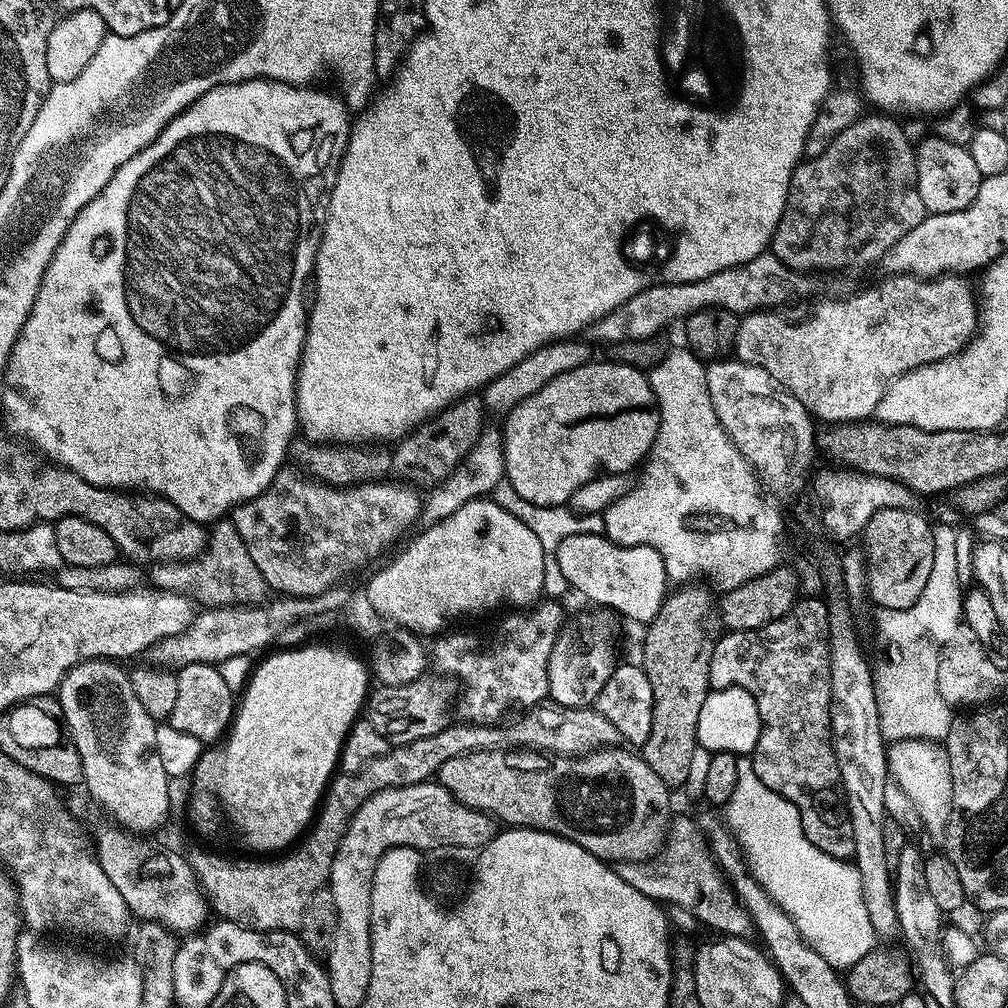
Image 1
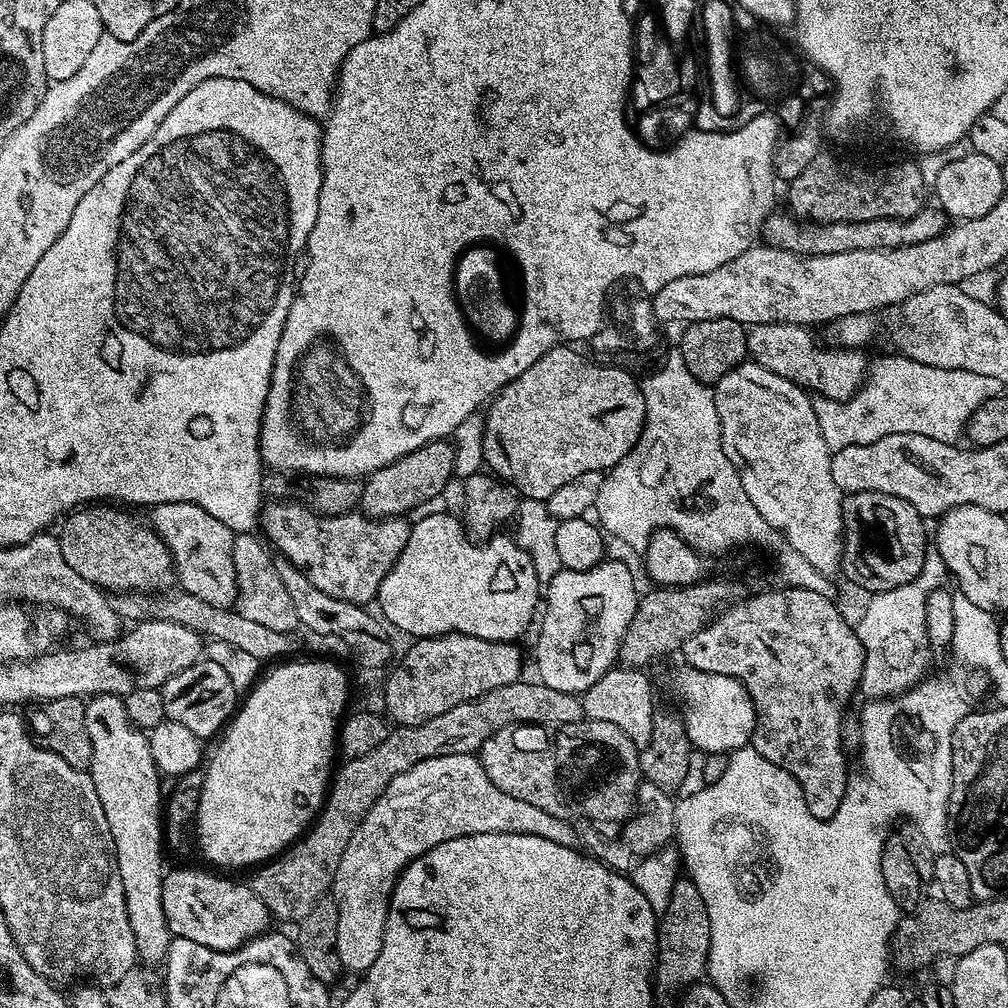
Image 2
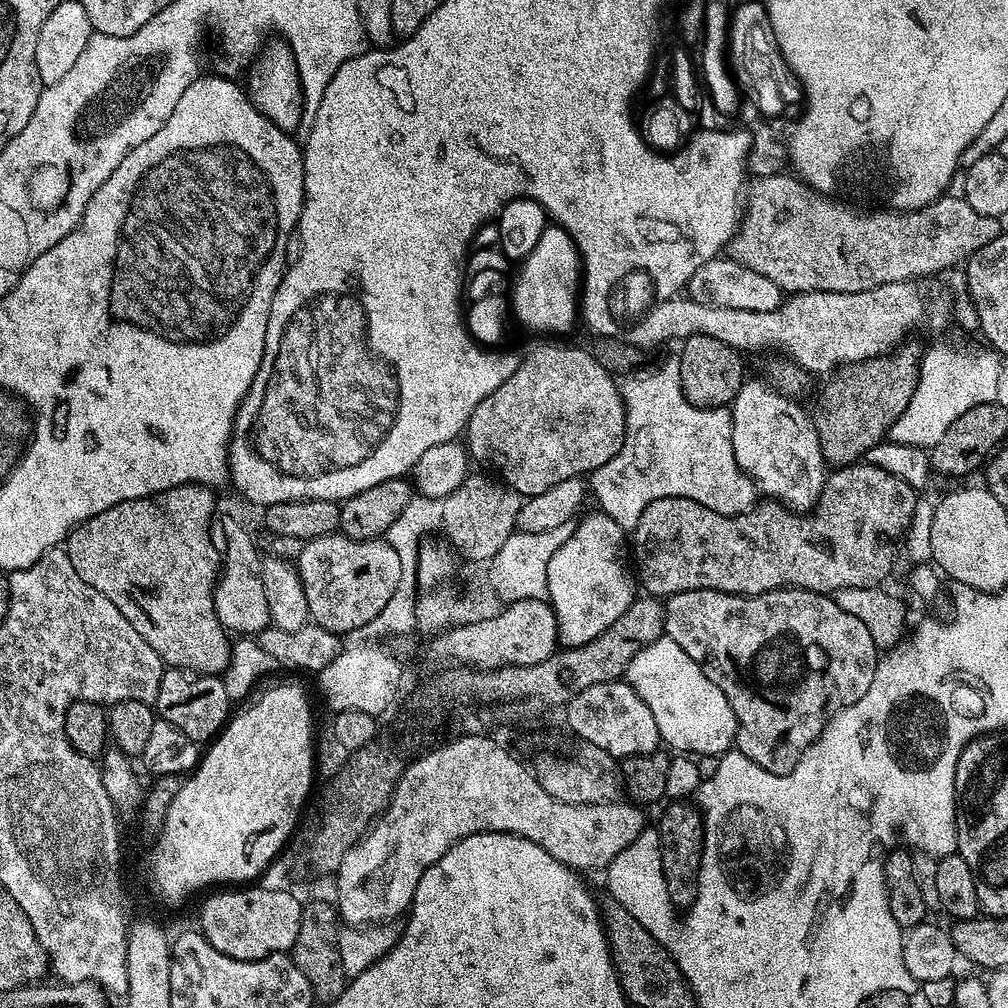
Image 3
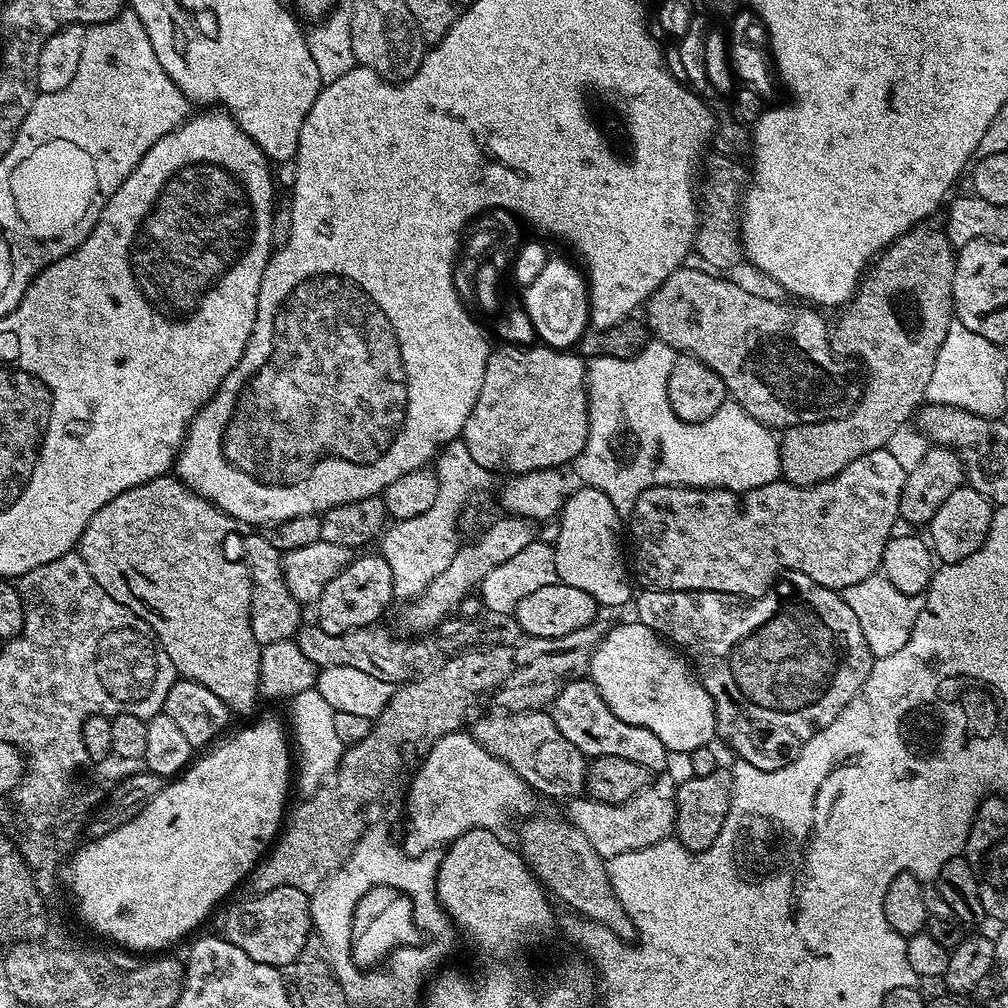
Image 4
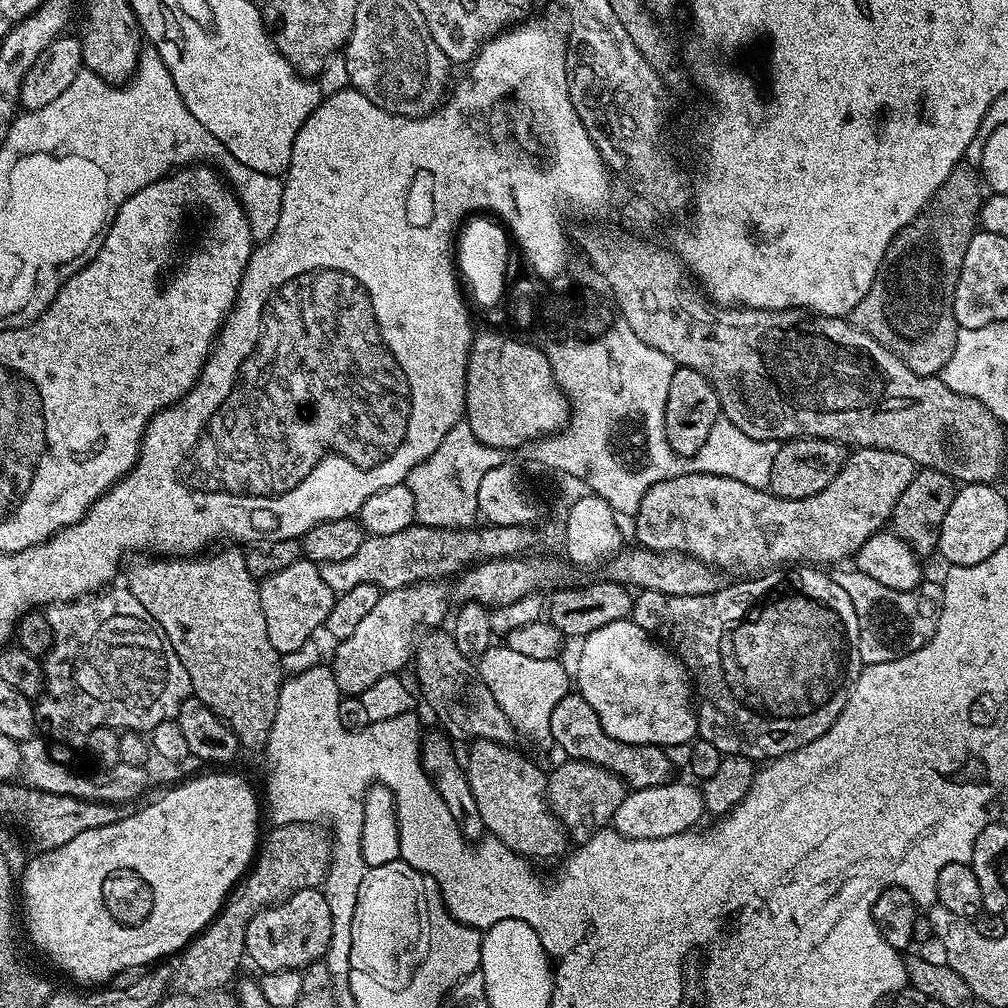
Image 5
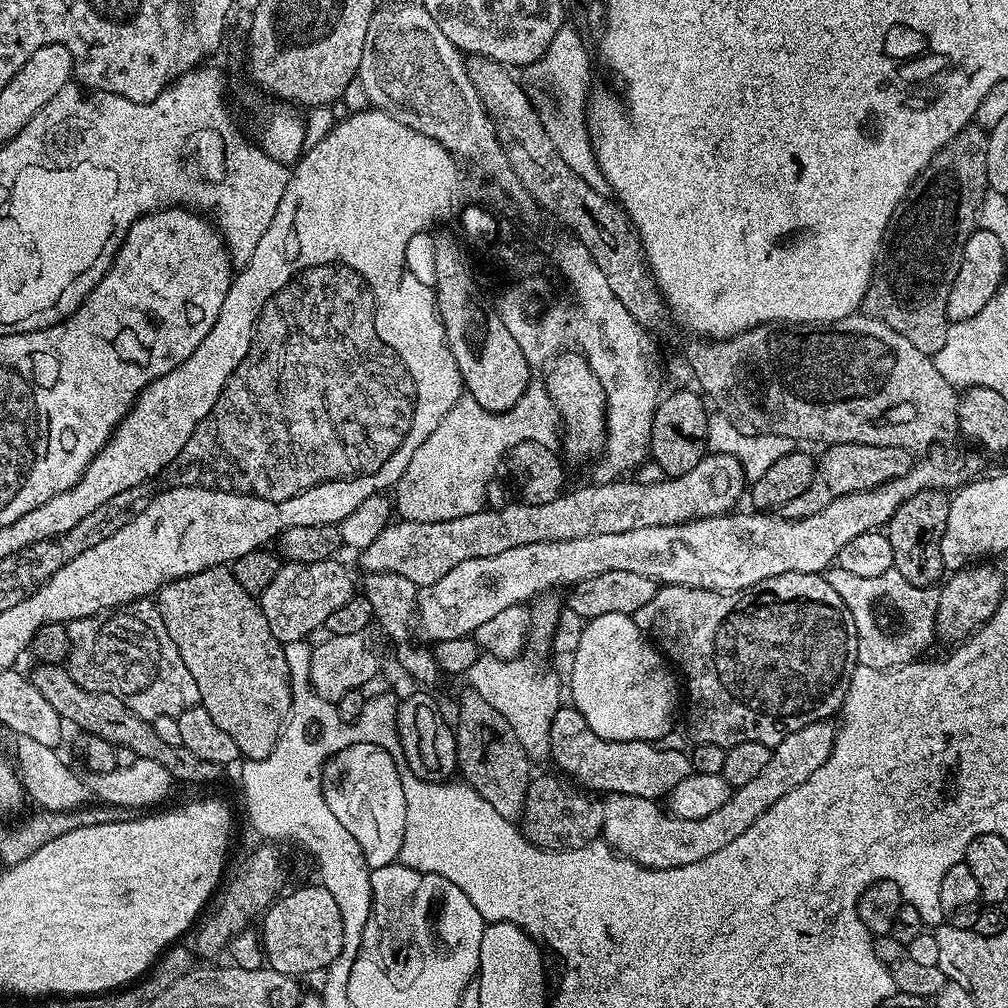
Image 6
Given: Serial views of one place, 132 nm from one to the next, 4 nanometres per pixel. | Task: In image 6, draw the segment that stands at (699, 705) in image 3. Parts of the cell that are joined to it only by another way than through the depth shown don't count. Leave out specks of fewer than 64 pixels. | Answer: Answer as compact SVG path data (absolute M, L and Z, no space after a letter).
M602 614L587 621L570 662L571 703L598 738L654 742L662 738L662 734L673 731L671 708L676 704L677 677L669 661L638 630L631 616Z

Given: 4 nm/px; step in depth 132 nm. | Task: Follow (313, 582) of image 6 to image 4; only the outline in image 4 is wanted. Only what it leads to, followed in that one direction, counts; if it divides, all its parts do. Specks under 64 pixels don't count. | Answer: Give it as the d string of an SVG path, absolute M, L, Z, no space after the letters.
M263 534L248 536L244 540L242 559L248 566L248 575L252 578L252 601L250 602L250 630L260 645L291 641L300 631L302 606L288 592L284 582L282 553L274 550L266 542Z

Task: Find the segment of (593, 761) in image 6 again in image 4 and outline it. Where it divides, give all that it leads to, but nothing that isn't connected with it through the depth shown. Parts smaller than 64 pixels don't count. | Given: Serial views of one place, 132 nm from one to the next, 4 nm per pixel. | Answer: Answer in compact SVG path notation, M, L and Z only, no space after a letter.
M581 678L566 685L550 705L550 713L562 736L576 746L585 758L626 758L630 762L638 762L638 766L642 766L650 774L663 773L668 748L662 746L662 741L655 734L650 734L650 730L642 726L630 726L630 722L622 722L622 718L614 715L592 685L591 679Z

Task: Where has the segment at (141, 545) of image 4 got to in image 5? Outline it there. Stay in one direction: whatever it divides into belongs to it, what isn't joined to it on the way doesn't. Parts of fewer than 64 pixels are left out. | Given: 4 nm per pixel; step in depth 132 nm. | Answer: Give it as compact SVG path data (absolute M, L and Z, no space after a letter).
M224 546L221 552L211 552L195 558L141 559L144 560L141 564L133 566L126 587L165 631L166 638L190 676L191 695L210 706L210 710L214 710L214 714L218 714L218 718L230 726L245 749L260 750L268 742L270 726L278 710L282 656L274 650L274 646L270 646L270 638L266 638L260 586L257 577L246 570L243 551L236 546Z

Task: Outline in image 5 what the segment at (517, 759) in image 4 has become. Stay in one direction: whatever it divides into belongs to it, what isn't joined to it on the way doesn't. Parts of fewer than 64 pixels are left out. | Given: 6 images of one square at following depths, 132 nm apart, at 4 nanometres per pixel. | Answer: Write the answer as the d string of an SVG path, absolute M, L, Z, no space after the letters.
M425 631L414 645L415 664L420 692L425 702L432 707L433 714L440 719L439 727L453 741L475 742L483 738L494 740L497 744L511 745L512 739L517 739L518 733L510 718L502 712L502 707L498 706L490 690L483 684L477 665L455 646L451 631Z

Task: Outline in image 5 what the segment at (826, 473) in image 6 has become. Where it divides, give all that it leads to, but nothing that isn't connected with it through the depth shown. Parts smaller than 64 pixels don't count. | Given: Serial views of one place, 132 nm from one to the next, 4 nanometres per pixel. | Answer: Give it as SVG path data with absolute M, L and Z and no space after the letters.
M858 448L845 459L842 470L838 470L834 482L830 482L826 490L801 500L782 500L763 488L746 486L746 482L734 478L705 472L683 472L681 476L658 482L646 490L634 517L635 543L652 552L681 552L713 569L740 572L736 574L756 574L780 566L776 564L788 564L791 560L800 560L796 562L808 566L836 566L847 556L848 559L855 557L863 543L891 521L894 506L898 498L902 498L902 490L910 486L917 471L918 465L906 458L906 454Z

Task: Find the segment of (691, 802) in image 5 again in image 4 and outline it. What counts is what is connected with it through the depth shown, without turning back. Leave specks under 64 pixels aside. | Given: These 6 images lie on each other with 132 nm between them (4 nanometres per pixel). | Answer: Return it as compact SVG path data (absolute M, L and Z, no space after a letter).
M645 790L630 798L625 804L607 804L591 798L576 798L566 813L573 828L586 836L586 842L605 858L642 850L669 839L676 827L676 806L660 792Z

